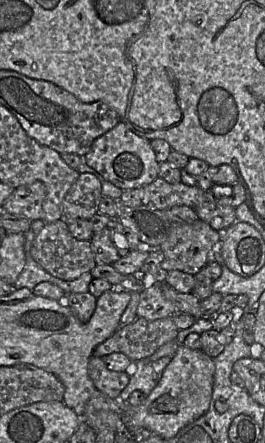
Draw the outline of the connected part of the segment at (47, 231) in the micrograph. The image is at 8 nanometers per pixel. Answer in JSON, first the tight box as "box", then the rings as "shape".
{"box":[31,219,97,281],"shape":[[[62,219],[43,227],[33,242],[31,256],[50,275],[65,281],[77,279],[97,265],[91,242],[74,238],[68,229],[68,223]]]}

